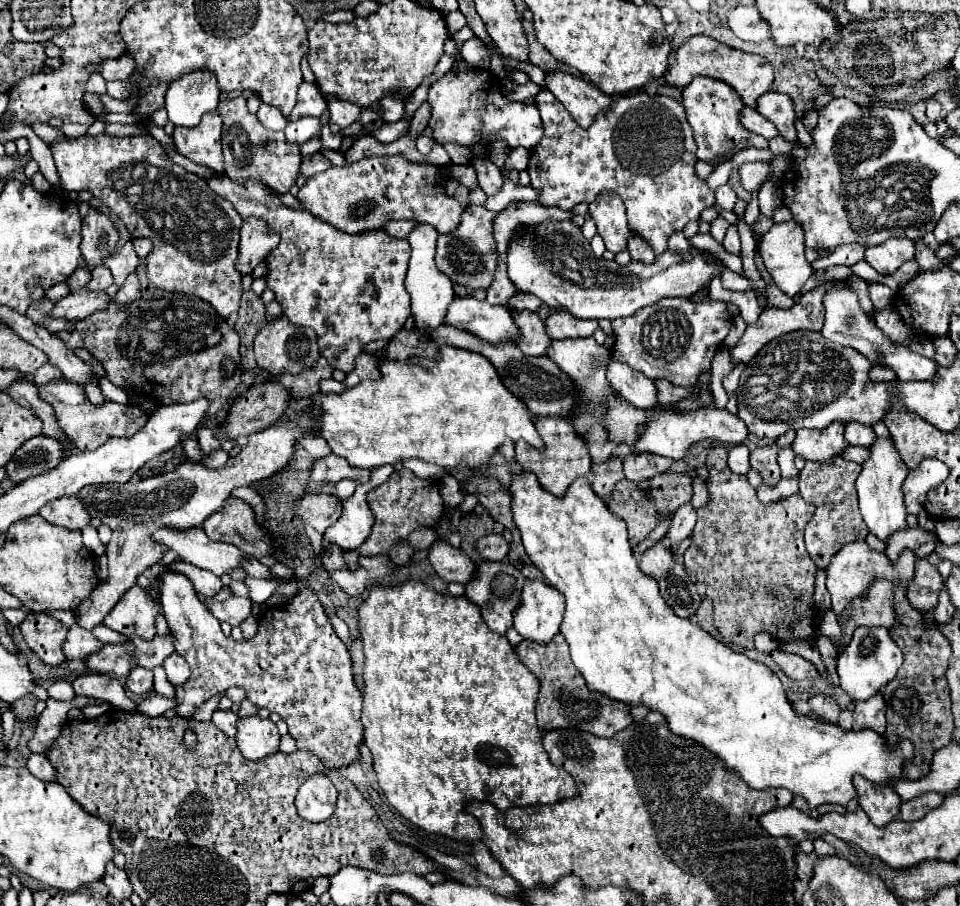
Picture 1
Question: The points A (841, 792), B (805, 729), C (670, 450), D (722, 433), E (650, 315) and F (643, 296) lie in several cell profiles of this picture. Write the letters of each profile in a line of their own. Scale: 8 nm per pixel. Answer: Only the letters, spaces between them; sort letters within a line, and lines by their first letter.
A B
C D
E
F

